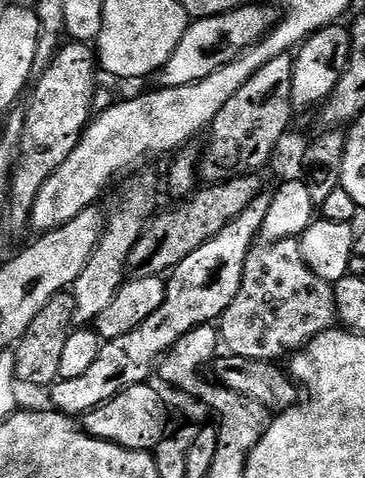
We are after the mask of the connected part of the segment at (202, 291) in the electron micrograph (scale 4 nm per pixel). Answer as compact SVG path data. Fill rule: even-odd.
M271 195L257 196L255 202L251 202L251 206L247 206L239 218L227 222L227 226L223 226L215 238L203 242L199 250L187 254L187 258L183 258L183 262L168 273L163 306L159 306L159 310L155 310L155 314L151 314L143 326L135 326L131 334L104 341L99 358L95 358L95 363L84 374L79 374L79 378L60 379L52 385L52 407L70 418L84 416L100 404L106 404L118 392L146 383L149 375L154 375L162 357L172 352L185 334L204 324L220 321L227 306L235 302L235 294L239 294L247 254L258 243L263 218L267 218L270 206Z

